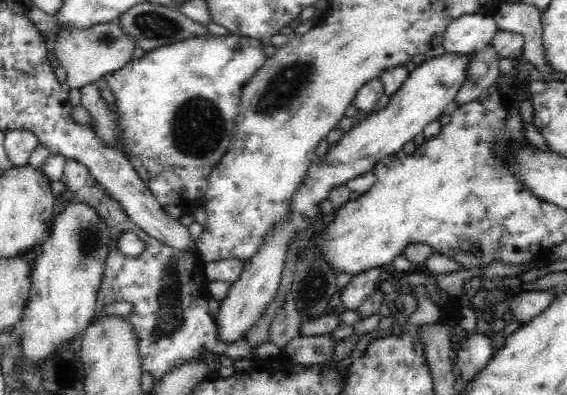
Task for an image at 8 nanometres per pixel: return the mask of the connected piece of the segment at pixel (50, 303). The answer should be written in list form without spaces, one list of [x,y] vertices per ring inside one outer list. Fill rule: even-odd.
[[[66,203],[57,219],[53,221],[53,226],[48,228],[48,232],[47,240],[38,247],[37,257],[33,262],[30,296],[21,316],[23,356],[20,358],[32,364],[52,354],[54,348],[63,341],[82,333],[93,320],[97,309],[98,291],[108,262],[107,254],[117,242],[116,238],[112,237],[110,228],[99,219],[98,212],[83,203]]]

